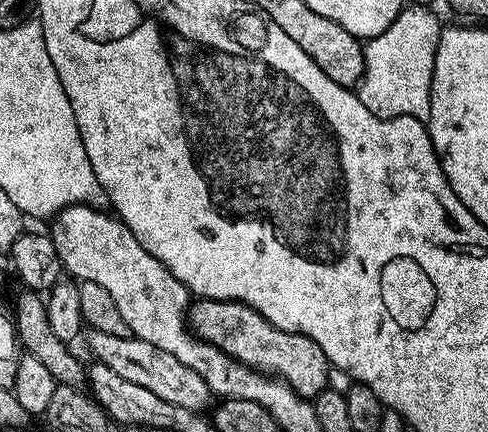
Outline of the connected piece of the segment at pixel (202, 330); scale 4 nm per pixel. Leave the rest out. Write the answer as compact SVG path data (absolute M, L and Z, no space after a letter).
M196 300L189 309L189 325L196 337L217 346L222 353L228 353L233 360L248 365L250 369L257 369L261 373L274 375L286 381L288 387L304 399L314 399L323 389L328 388L327 377L331 374L332 366L327 360L325 351L321 351L321 347L305 335L281 331L281 327L269 323L244 301Z

